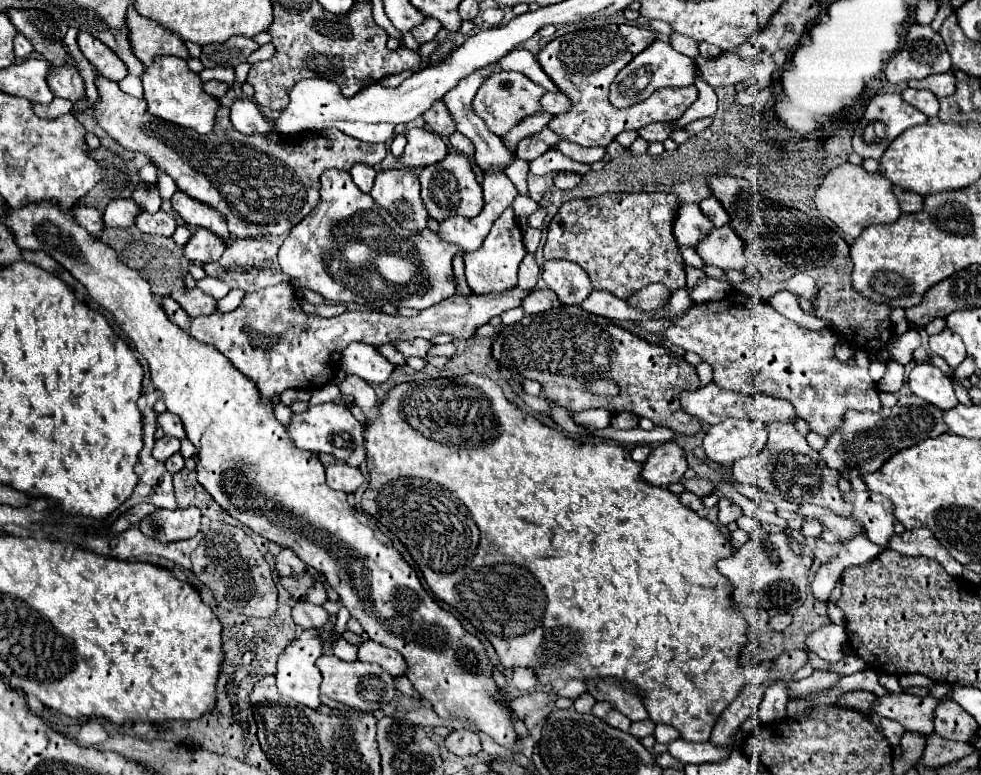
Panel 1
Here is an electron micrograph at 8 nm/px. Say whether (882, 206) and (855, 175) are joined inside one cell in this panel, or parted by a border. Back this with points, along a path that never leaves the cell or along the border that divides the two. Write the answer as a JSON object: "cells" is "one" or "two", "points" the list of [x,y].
{"cells":"one","points":[[882,204]]}

